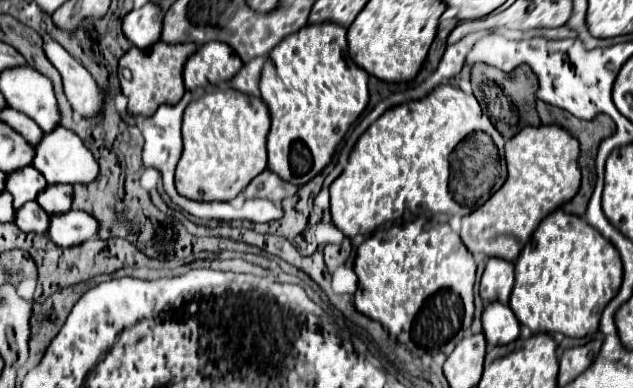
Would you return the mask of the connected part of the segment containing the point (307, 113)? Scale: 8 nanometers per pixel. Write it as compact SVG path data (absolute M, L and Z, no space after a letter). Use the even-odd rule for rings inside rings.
M335 23L305 25L297 33L283 39L267 57L261 73L261 99L271 113L271 131L267 137L269 163L267 169L279 175L283 181L303 187L331 161L337 145L353 125L353 121L365 111L369 101L367 91L369 75L357 67L347 53L347 31Z

